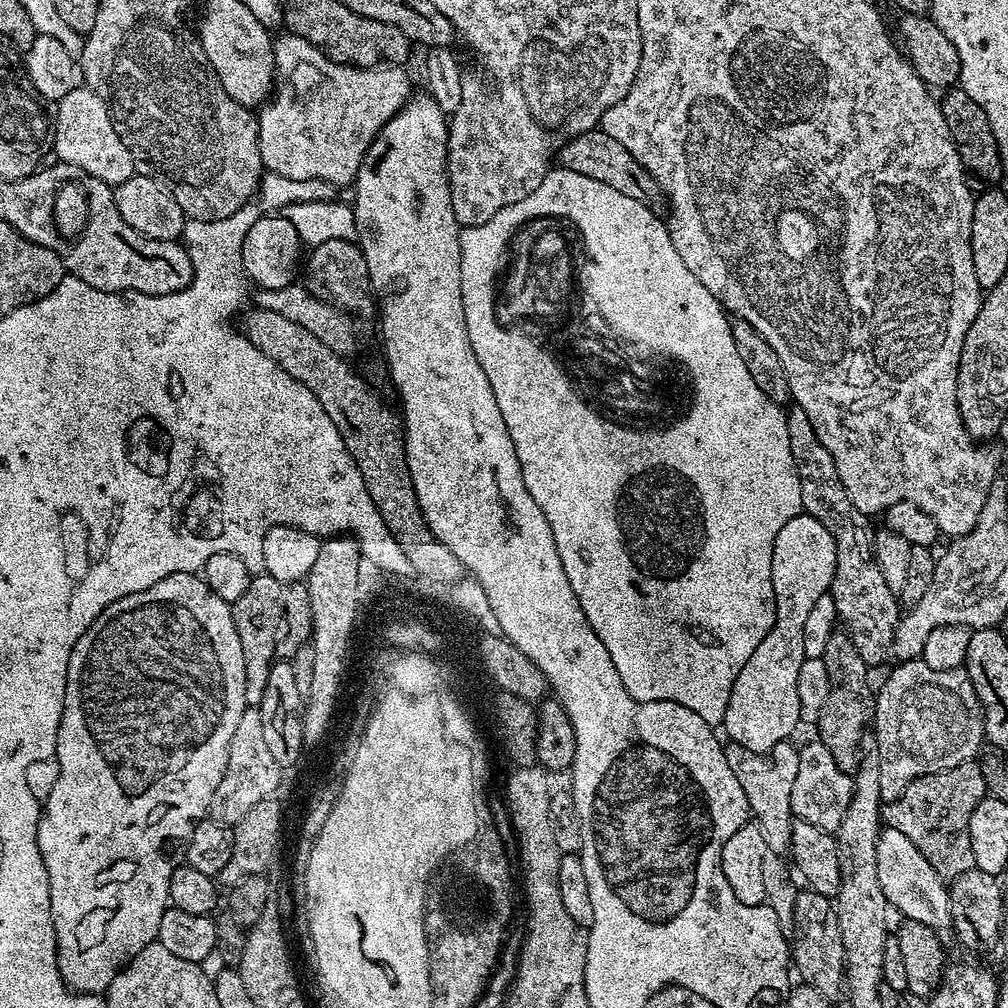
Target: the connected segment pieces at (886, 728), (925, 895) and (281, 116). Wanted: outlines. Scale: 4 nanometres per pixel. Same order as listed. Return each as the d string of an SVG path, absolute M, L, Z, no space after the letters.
M923 658L905 660L895 666L897 668L885 678L884 685L875 693L874 751L880 760L880 798L884 802L896 800L904 793L906 786L910 786L910 782L919 776L950 770L967 760L976 760L981 755L980 747L986 744L984 712L980 709L978 694L974 694L968 673L963 668L945 672L930 670Z
M887 826L881 827L880 836L876 839L876 861L878 862L878 886L882 886L882 894L889 905L901 912L904 920L922 922L937 930L946 929L952 923L950 902L948 901L948 884L945 877L939 876L926 862L922 850L901 834Z
M291 34L277 39L272 49L276 55L276 75L279 79L274 84L274 95L258 112L260 157L265 169L282 174L282 178L321 180L337 186L351 185L374 138L388 127L390 118L394 118L413 95L414 89L404 73L405 69L400 66L358 68L354 64L339 64L321 48L315 48L301 36Z

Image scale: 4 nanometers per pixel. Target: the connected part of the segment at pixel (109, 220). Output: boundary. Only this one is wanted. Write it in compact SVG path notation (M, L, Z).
M84 176L78 196L84 198L84 208L86 213L88 212L88 217L84 220L84 228L82 220L82 227L76 238L64 239L62 243L58 244L56 251L71 275L103 292L141 292L151 296L161 296L171 292L180 292L186 286L190 286L192 263L190 254L183 243L175 240L146 238L142 234L138 234L138 230L126 226L122 214L118 214L118 206L114 202L112 188L98 178Z

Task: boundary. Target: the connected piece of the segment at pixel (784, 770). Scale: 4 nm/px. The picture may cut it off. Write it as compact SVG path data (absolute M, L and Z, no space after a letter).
M783 742L764 753L751 752L735 743L729 743L727 747L723 749L724 763L732 771L732 776L738 778L740 792L746 794L751 819L760 828L762 837L766 838L766 843L772 850L779 854L787 853L794 819L790 790L794 788L794 774L798 774L800 757L797 745Z

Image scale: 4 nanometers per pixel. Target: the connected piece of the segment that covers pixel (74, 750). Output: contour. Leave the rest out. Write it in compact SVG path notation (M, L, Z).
M175 572L174 574L170 574L162 582L154 582L154 586L150 586L150 590L142 590L138 594L130 594L126 598L115 600L110 606L106 606L106 610L102 610L102 614L98 614L98 618L86 630L86 634L82 634L82 638L78 638L78 642L70 654L68 673L66 674L64 709L62 710L62 718L58 726L58 742L56 743L56 755L54 759L58 762L58 770L60 773L58 774L58 782L54 785L54 790L50 790L50 798L46 798L42 802L40 821L38 822L38 850L42 854L42 862L46 866L48 885L50 886L50 914L52 915L54 930L56 931L58 970L60 971L60 977L64 979L64 983L67 984L72 991L87 992L89 994L107 993L110 982L114 982L114 978L118 973L121 972L141 950L156 940L158 926L162 926L162 914L170 906L170 901L168 899L170 878L174 874L174 870L181 863L182 857L185 855L186 845L194 834L194 826L197 822L205 819L205 817L209 815L212 807L212 799L214 798L214 790L218 790L218 782L222 782L222 774L226 774L226 762L230 754L230 742L234 738L234 730L238 727L238 718L242 718L242 714L244 713L246 707L244 703L245 698L246 662L242 658L242 642L238 638L238 630L234 626L232 609L222 598L218 598L218 594L214 594L214 590L208 585L207 580L191 572Z

